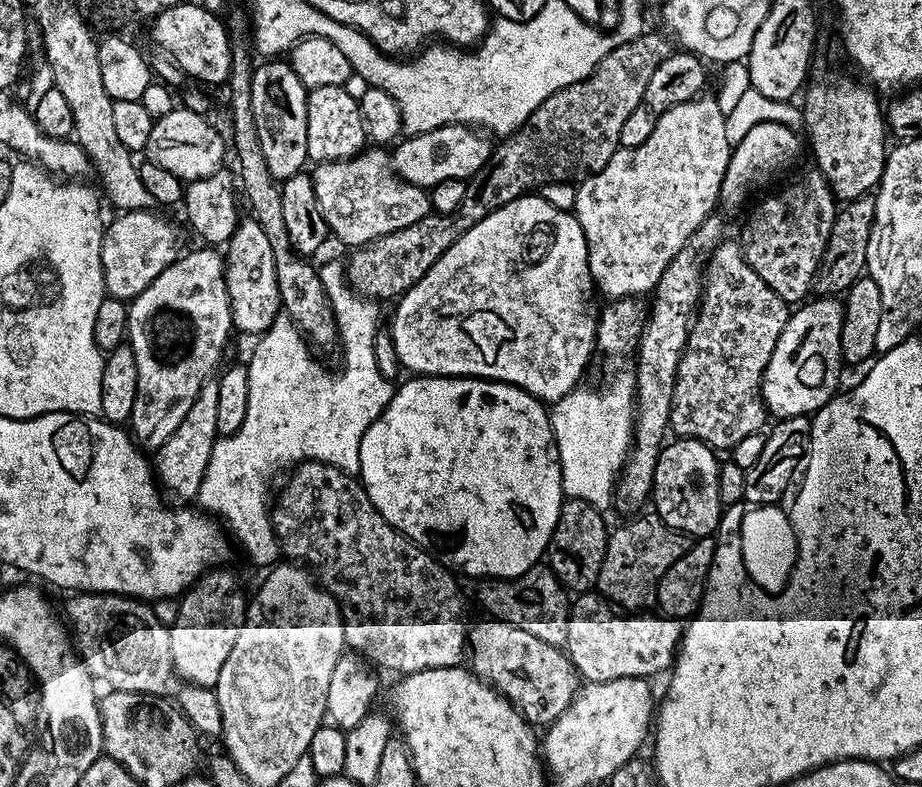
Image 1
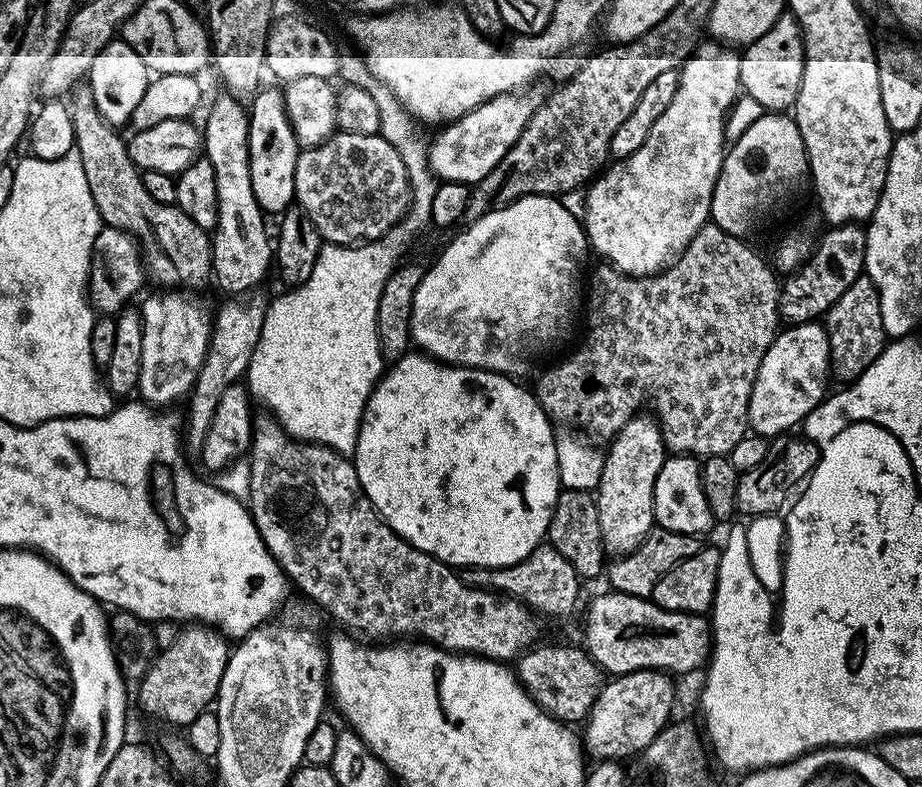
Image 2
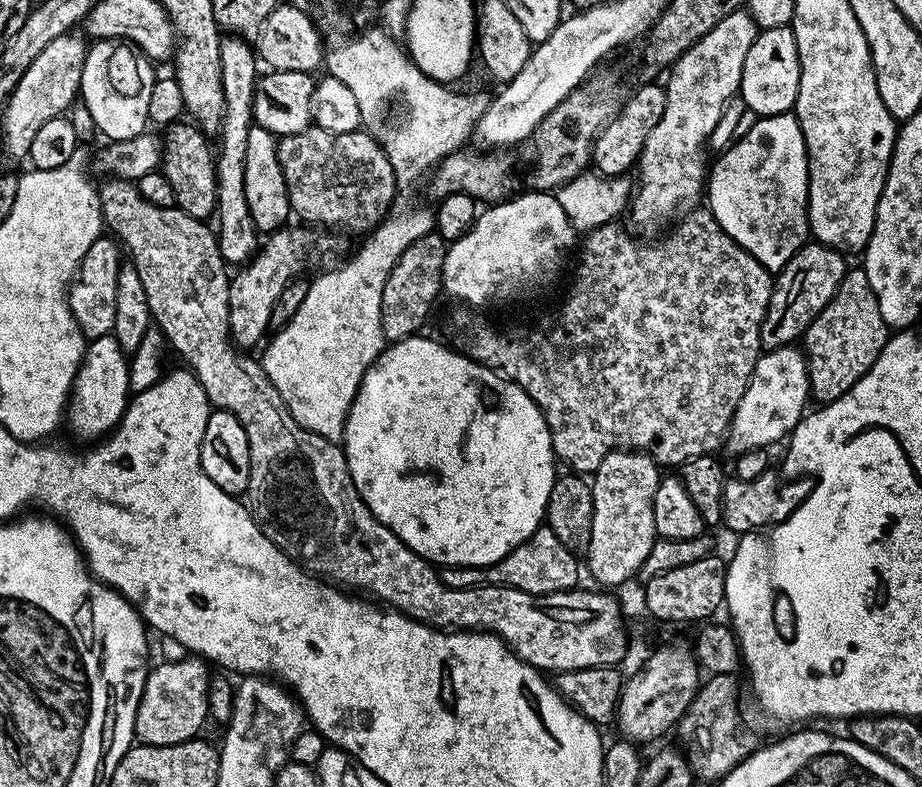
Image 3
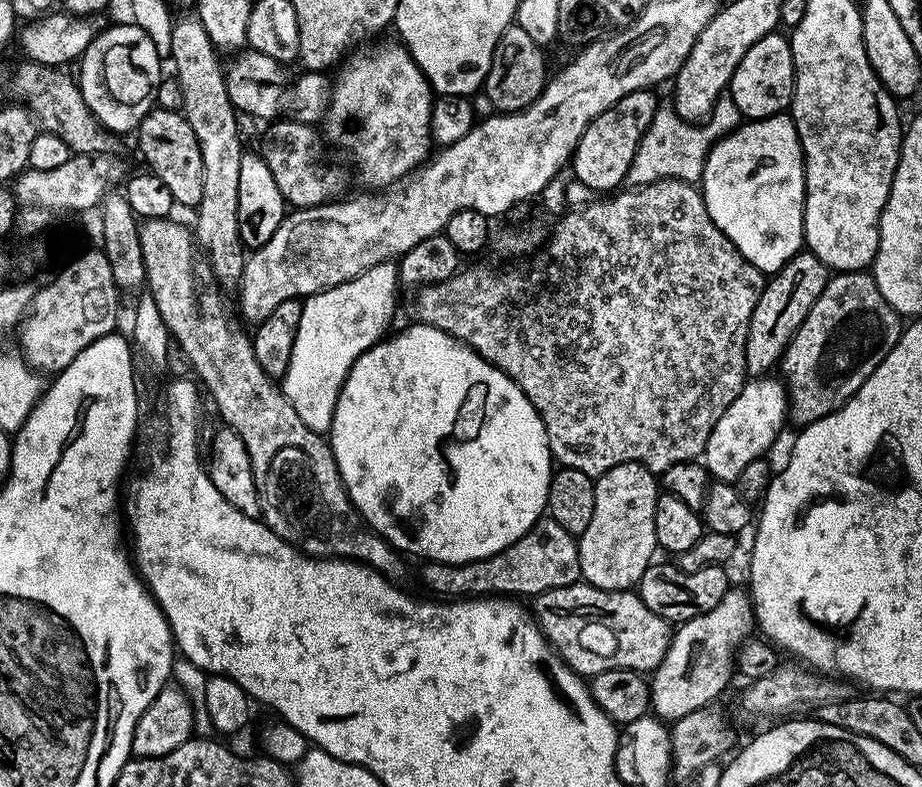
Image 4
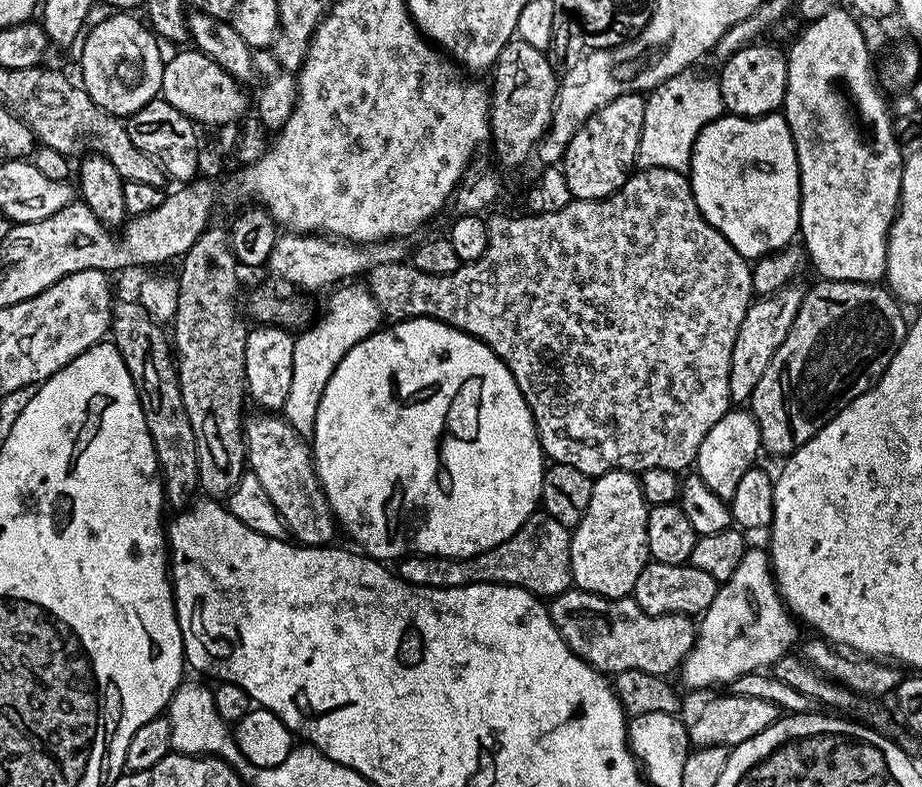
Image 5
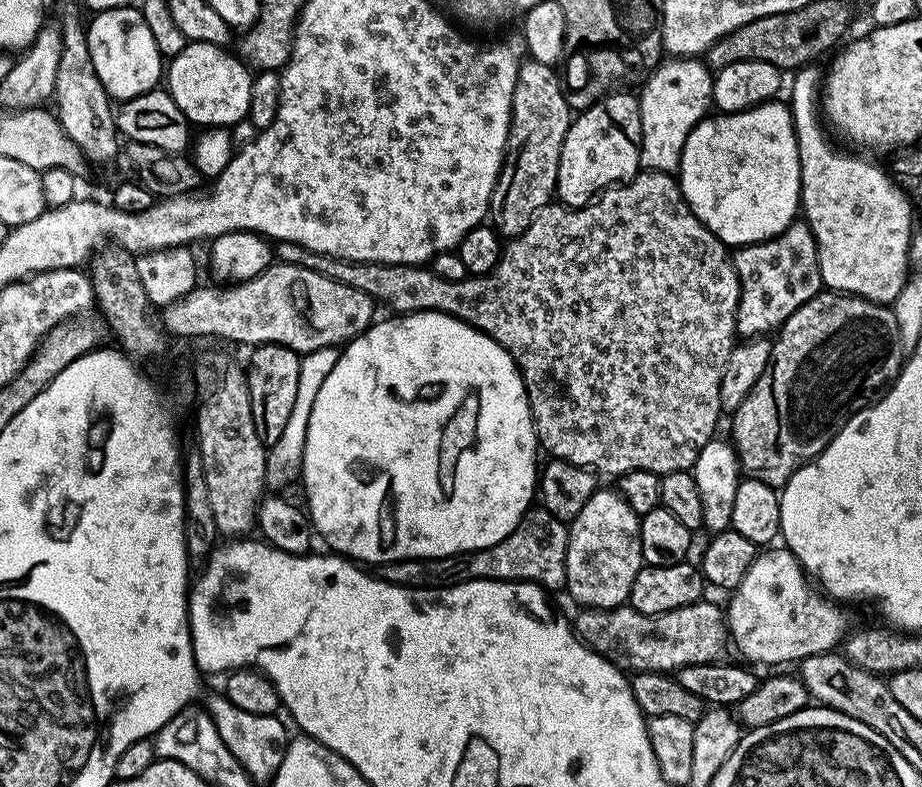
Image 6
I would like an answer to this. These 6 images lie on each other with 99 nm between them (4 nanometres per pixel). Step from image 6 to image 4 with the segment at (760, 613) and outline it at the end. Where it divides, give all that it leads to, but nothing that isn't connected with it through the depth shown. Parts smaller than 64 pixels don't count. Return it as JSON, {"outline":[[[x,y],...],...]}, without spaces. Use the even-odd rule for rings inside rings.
{"outline":[[[736,586],[729,587],[714,610],[706,610],[683,621],[673,631],[666,656],[651,673],[651,711],[661,721],[674,722],[694,710],[709,707],[715,701],[712,699],[727,686],[732,672],[734,676],[736,653],[741,644],[753,635],[752,627],[757,627],[757,624],[751,595]]]}

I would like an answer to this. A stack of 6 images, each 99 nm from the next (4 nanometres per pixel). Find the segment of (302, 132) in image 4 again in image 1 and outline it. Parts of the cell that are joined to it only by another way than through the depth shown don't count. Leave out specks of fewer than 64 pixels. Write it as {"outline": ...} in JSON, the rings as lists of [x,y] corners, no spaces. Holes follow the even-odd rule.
{"outline":[[[368,146],[348,160],[323,161],[313,168],[311,178],[318,208],[329,233],[344,244],[369,244],[371,240],[419,222],[432,212],[429,189],[403,180],[383,147]]]}

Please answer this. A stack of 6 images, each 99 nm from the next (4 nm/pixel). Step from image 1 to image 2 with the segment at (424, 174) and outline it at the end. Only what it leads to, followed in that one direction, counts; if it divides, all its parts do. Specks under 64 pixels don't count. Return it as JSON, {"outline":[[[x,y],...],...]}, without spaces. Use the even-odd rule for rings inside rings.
{"outline":[[[505,94],[490,98],[484,104],[479,104],[462,118],[451,121],[447,126],[441,127],[436,137],[431,137],[428,146],[428,166],[432,169],[436,179],[440,182],[453,180],[459,184],[477,184],[514,146],[518,134],[530,122],[536,112],[538,100],[528,94]]]}

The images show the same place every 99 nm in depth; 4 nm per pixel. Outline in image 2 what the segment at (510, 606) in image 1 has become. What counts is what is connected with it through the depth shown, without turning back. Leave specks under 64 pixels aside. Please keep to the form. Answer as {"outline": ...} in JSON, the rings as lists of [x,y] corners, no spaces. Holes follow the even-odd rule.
{"outline":[[[547,542],[540,543],[517,564],[505,568],[462,568],[458,575],[462,582],[466,582],[466,586],[513,596],[541,617],[566,615],[575,606],[576,599],[580,596],[580,584],[582,585],[574,566],[570,566],[570,562],[566,562],[566,558],[562,558],[562,554],[558,554],[558,550],[554,550]]]}

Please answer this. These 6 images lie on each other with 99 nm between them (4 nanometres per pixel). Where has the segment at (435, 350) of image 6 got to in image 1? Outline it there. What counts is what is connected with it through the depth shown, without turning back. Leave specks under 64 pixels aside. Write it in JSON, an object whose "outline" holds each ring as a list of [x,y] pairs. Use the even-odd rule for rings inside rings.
{"outline":[[[413,375],[404,385],[393,391],[384,413],[366,430],[360,447],[360,471],[358,479],[363,484],[370,502],[386,518],[391,528],[410,538],[420,548],[437,557],[441,564],[451,566],[457,573],[465,572],[475,578],[507,578],[521,576],[526,570],[537,567],[536,560],[549,551],[552,531],[558,522],[562,503],[560,483],[560,455],[552,433],[550,412],[541,401],[529,392],[515,388],[513,384],[502,384],[498,380],[481,380],[466,376],[418,376]]]}

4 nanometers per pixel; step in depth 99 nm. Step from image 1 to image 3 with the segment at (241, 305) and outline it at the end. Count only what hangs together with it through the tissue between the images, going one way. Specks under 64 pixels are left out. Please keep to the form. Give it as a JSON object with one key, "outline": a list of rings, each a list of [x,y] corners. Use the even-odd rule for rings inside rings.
{"outline":[[[231,34],[225,35],[221,39],[220,46],[224,116],[221,118],[218,131],[220,149],[217,147],[214,152],[216,161],[216,210],[214,220],[220,223],[218,239],[220,241],[220,253],[225,264],[243,266],[252,259],[258,248],[258,233],[254,222],[250,218],[250,206],[246,206],[246,137],[250,135],[250,130],[254,127],[252,95],[256,93],[258,56],[249,41]]]}

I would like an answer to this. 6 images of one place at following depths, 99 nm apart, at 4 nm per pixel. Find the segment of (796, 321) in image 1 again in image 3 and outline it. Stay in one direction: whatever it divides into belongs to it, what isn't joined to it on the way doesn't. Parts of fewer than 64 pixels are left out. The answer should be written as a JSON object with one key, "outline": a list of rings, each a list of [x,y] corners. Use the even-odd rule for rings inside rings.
{"outline":[[[796,346],[765,351],[754,366],[752,380],[746,386],[746,394],[742,394],[742,402],[738,402],[738,410],[734,410],[726,448],[732,454],[739,454],[755,448],[767,449],[768,444],[776,444],[780,439],[781,443],[800,425],[807,404],[810,404],[808,361],[803,351]]]}

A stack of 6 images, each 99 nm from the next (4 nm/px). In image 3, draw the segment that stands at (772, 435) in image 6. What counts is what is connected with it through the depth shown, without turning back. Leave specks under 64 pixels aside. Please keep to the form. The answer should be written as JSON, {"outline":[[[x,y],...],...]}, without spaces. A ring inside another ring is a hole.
{"outline":[[[849,267],[834,298],[810,322],[802,337],[804,359],[808,361],[808,386],[813,401],[821,405],[842,398],[874,366],[890,335],[888,323],[878,310],[878,298],[863,267]]]}

